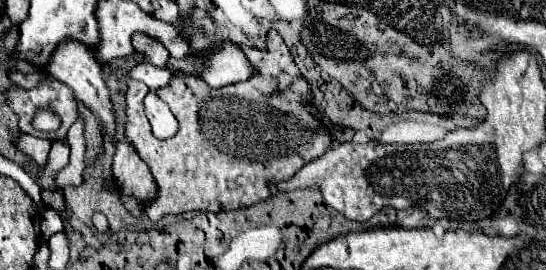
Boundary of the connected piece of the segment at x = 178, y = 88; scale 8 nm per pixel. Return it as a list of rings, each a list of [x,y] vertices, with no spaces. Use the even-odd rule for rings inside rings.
[[[270,30],[264,50],[240,48],[256,68],[256,76],[250,82],[214,90],[202,78],[174,76],[170,86],[156,92],[180,124],[178,134],[170,140],[158,140],[152,134],[144,114],[148,86],[142,82],[128,84],[126,140],[148,164],[158,184],[158,198],[144,208],[150,220],[156,222],[166,214],[190,210],[228,212],[250,208],[270,198],[270,184],[278,186],[290,180],[294,172],[320,158],[332,146],[334,138],[316,116],[312,90],[294,64],[282,36]]]

